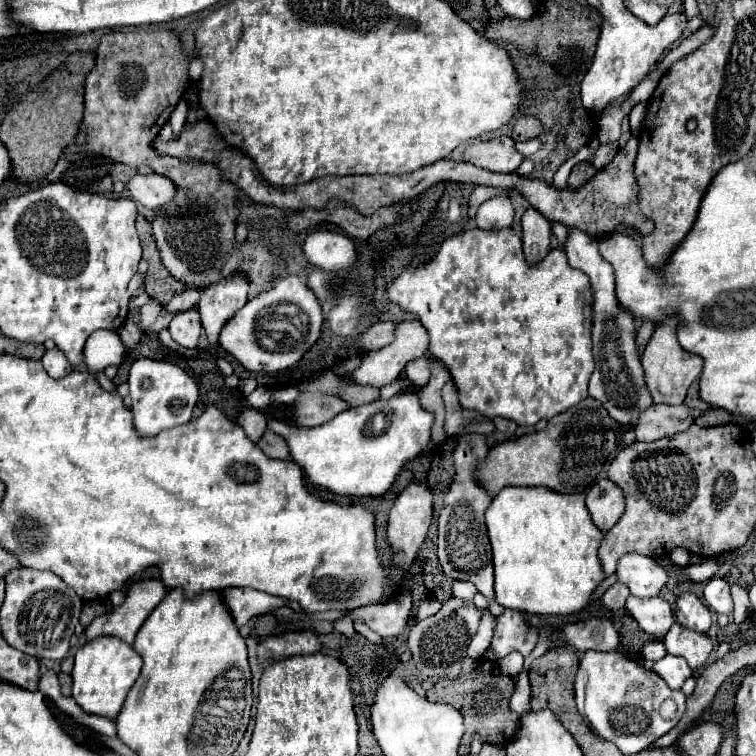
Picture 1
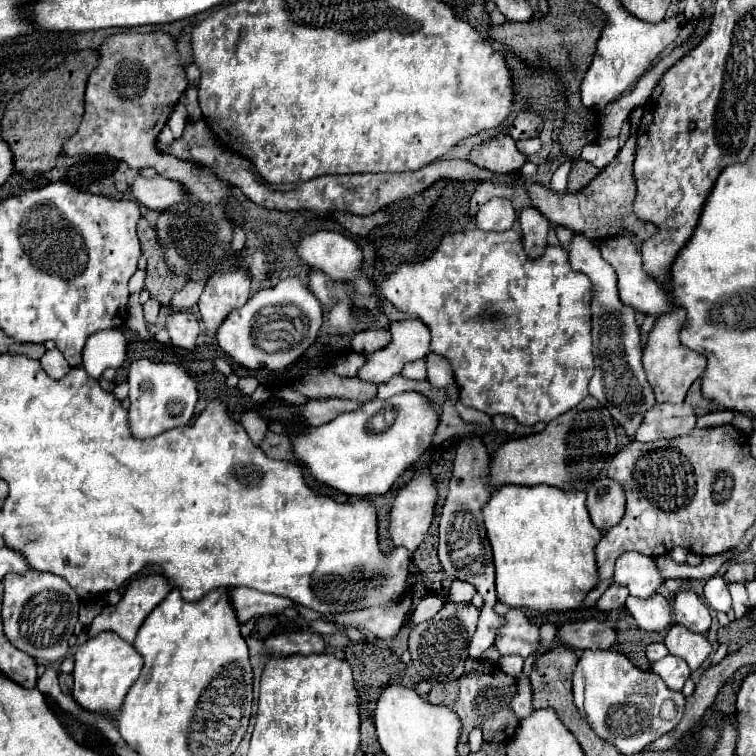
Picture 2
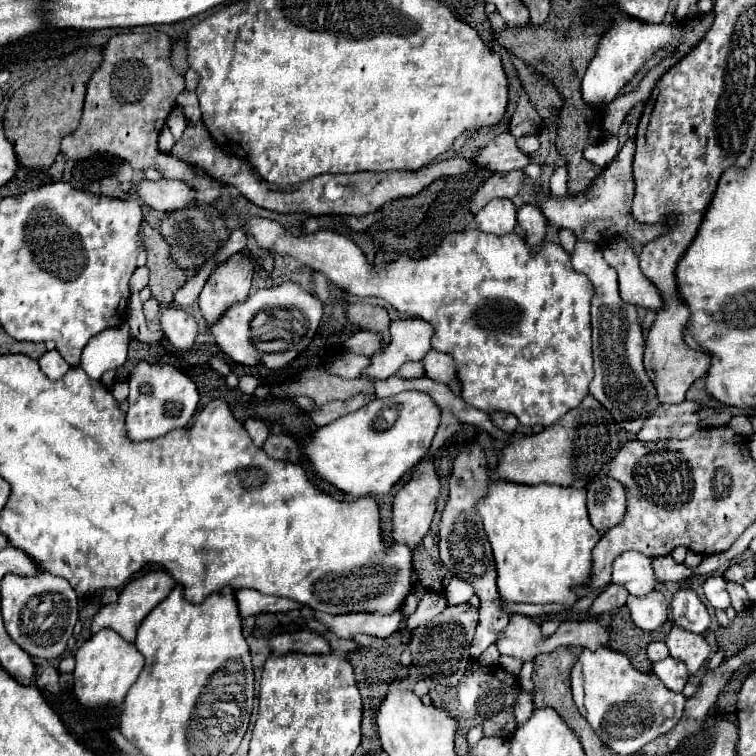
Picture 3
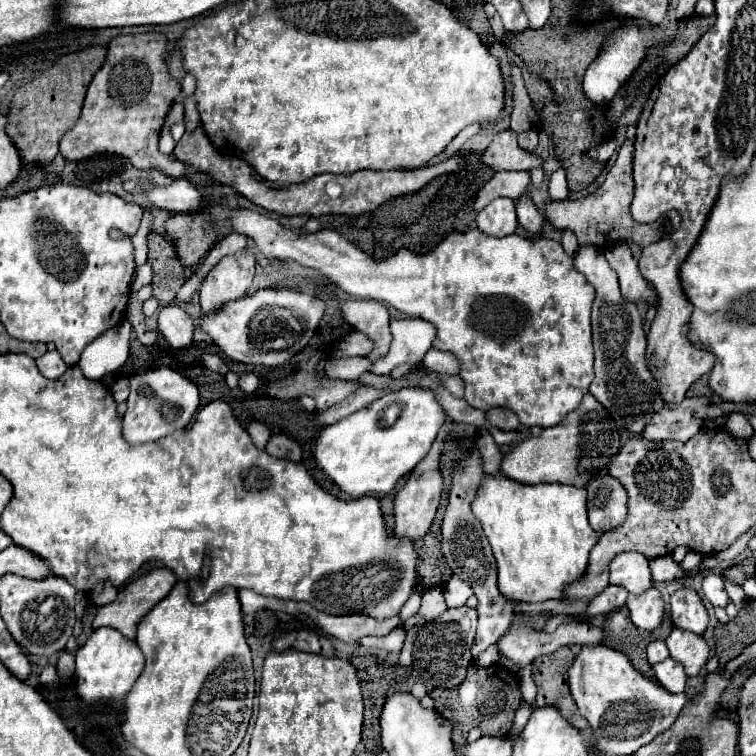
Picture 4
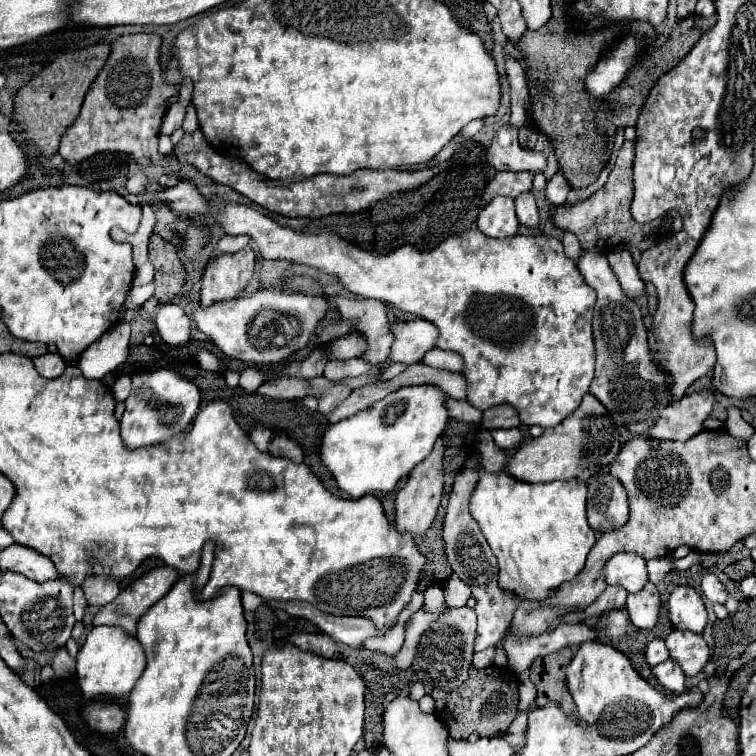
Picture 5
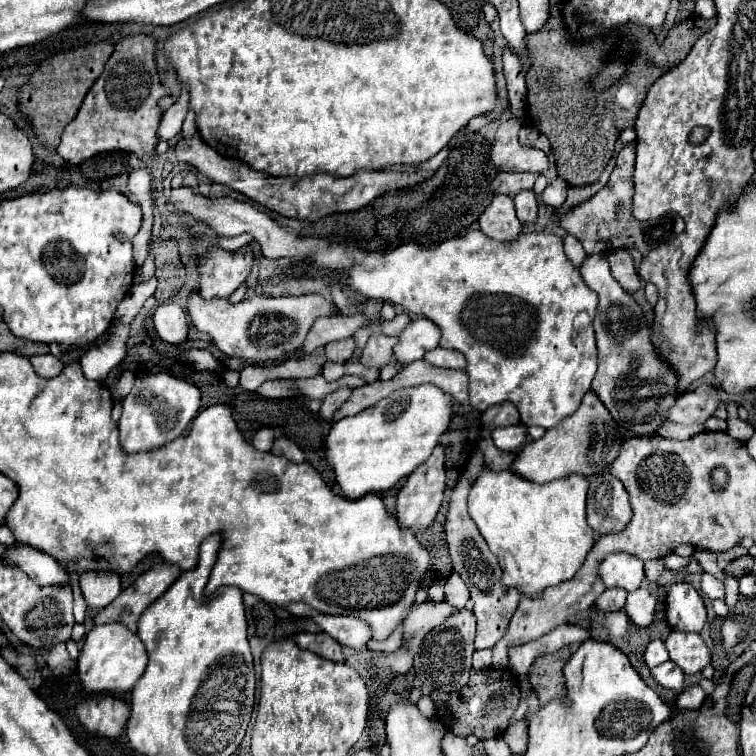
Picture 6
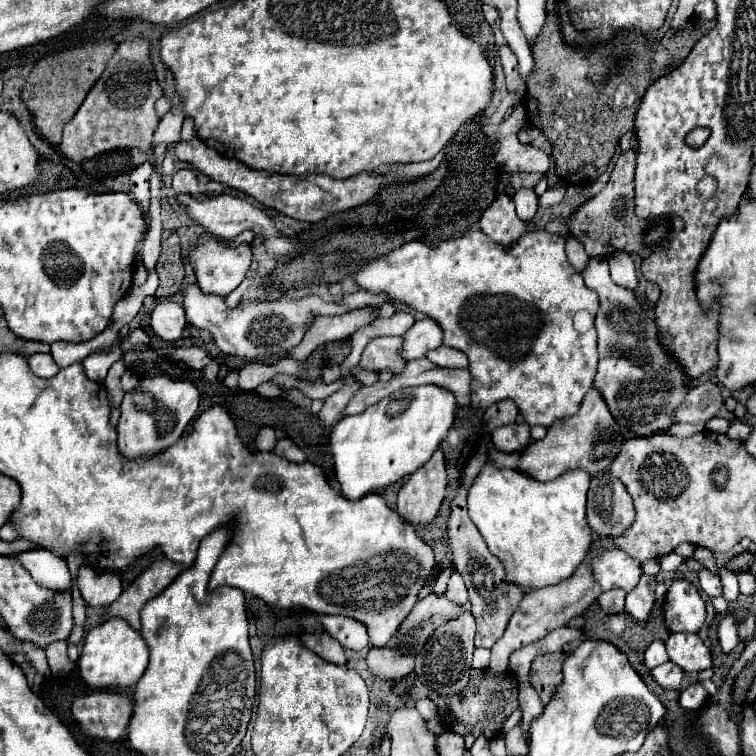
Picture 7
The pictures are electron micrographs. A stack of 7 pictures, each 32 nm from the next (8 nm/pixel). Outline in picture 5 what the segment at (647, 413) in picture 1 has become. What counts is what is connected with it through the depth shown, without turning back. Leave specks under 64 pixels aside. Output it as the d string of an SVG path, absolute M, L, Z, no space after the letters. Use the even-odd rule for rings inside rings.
M706 390L692 396L684 396L680 402L672 402L660 412L656 424L648 430L652 440L688 440L702 430L702 422L708 418L714 396Z

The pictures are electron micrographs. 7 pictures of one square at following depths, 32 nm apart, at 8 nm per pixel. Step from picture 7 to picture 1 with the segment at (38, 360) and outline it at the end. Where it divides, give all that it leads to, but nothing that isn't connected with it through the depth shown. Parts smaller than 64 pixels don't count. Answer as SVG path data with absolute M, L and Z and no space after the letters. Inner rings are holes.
M58 348L46 350L46 354L42 356L42 366L48 372L48 376L52 378L62 378L66 376L66 372L72 370L72 364L66 360L64 352L60 352Z

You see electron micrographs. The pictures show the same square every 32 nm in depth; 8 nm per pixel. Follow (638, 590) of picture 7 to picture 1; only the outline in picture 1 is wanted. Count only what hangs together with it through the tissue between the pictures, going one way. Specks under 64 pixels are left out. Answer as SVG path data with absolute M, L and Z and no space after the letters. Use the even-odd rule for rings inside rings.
M630 596L626 600L626 608L634 616L634 620L638 622L640 630L650 634L650 636L654 636L654 638L664 638L668 628L674 624L672 608L660 596L646 598L646 600Z

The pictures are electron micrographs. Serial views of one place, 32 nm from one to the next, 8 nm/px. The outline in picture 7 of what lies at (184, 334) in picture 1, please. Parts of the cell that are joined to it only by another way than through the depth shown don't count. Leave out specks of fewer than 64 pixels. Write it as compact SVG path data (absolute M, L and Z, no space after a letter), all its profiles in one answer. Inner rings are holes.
M160 300L150 316L150 326L166 342L180 340L184 328L188 326L184 308L172 300Z

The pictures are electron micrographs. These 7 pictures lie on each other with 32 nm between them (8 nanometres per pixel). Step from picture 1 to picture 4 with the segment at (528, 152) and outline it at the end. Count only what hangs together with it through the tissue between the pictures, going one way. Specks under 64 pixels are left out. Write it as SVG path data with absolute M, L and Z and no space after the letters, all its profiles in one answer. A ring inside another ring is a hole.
M534 130L522 132L522 134L518 136L518 146L520 146L522 150L526 150L526 152L534 152L536 146L538 146L538 132L534 132Z

